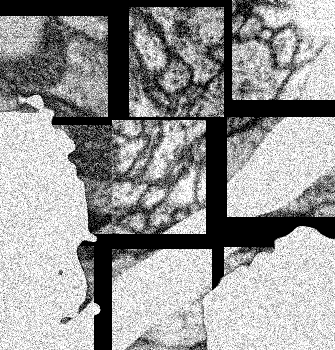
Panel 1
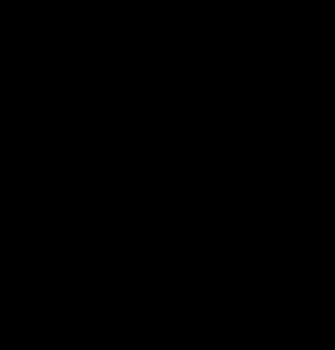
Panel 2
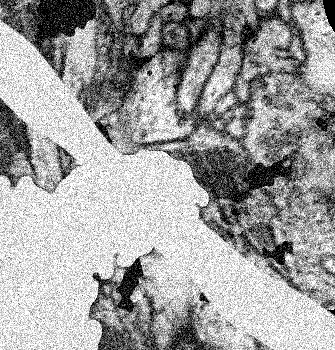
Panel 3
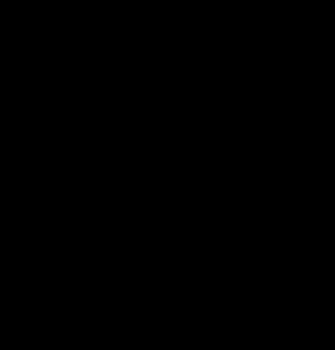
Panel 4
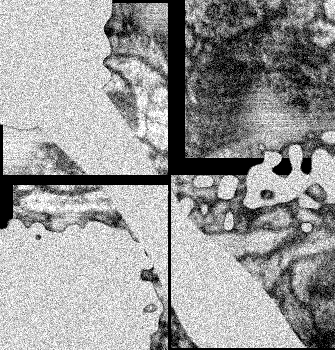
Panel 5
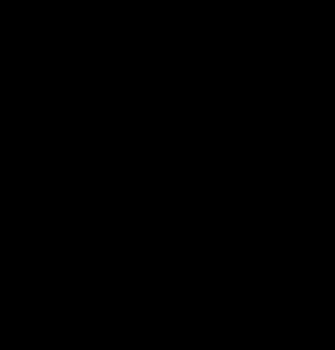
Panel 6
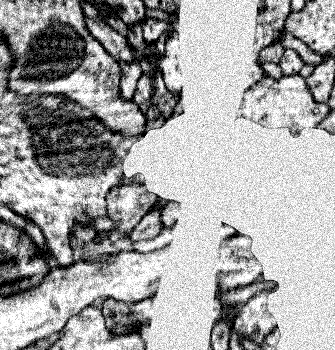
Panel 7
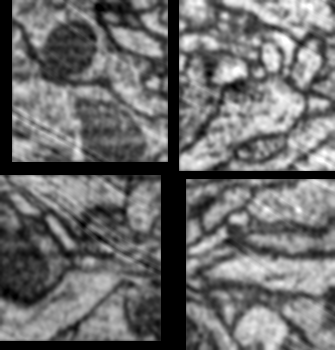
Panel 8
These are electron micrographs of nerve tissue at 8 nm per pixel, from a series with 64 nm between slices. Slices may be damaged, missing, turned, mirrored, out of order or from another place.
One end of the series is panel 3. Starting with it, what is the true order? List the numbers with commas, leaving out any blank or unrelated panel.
3, 5, 8, 7, 1

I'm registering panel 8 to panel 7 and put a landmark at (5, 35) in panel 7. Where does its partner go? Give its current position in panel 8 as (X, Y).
(16, 33)

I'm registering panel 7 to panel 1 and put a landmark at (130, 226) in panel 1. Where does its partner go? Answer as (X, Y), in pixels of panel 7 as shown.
(142, 236)

